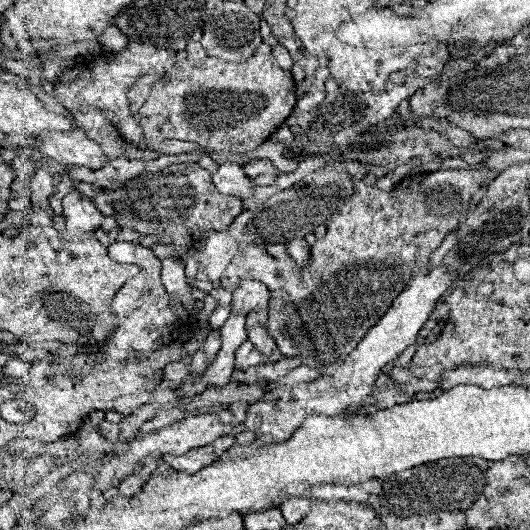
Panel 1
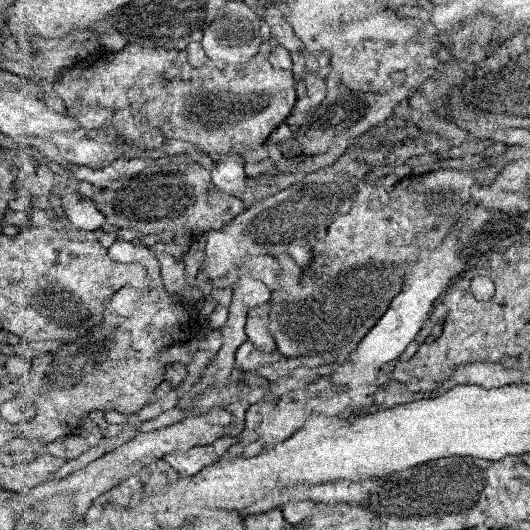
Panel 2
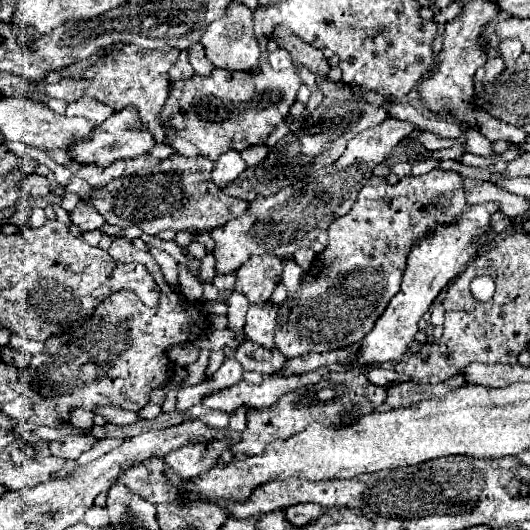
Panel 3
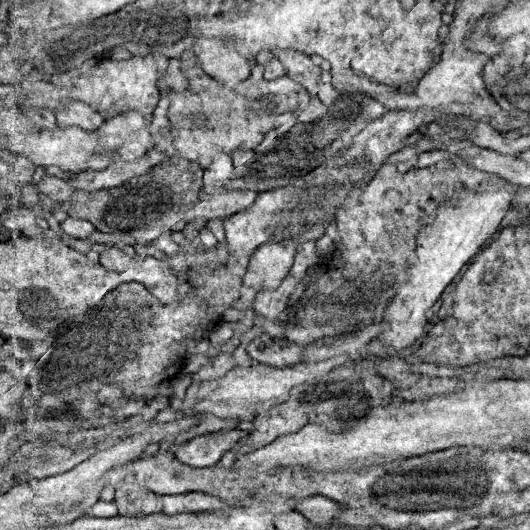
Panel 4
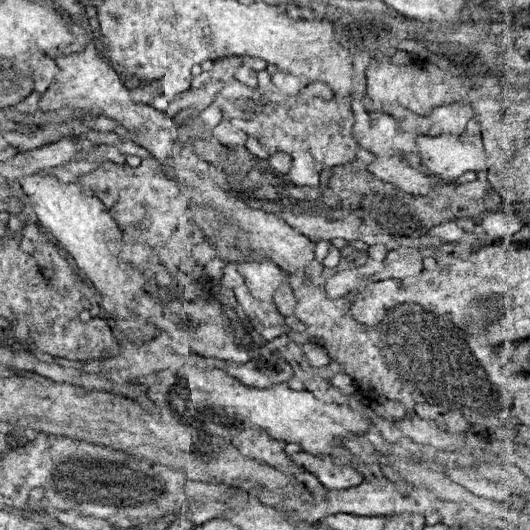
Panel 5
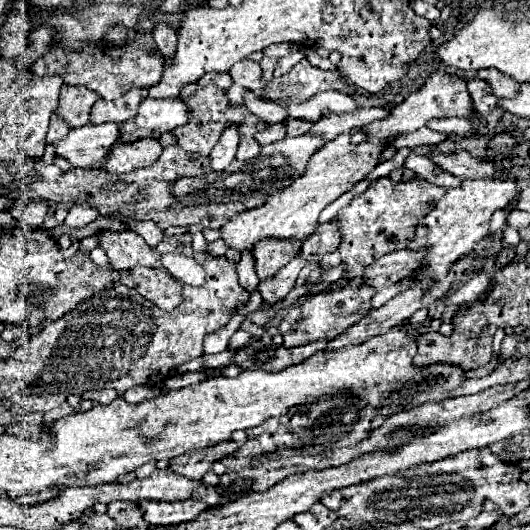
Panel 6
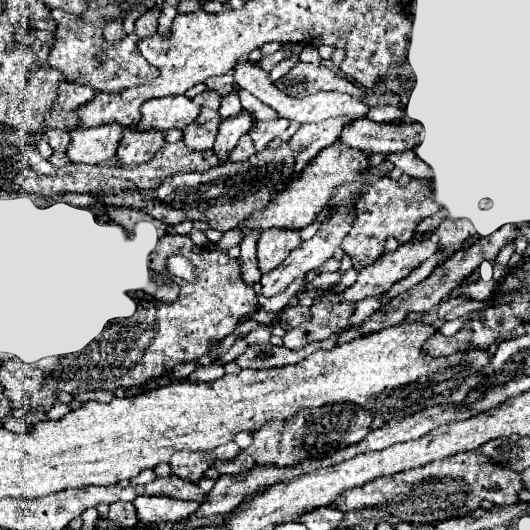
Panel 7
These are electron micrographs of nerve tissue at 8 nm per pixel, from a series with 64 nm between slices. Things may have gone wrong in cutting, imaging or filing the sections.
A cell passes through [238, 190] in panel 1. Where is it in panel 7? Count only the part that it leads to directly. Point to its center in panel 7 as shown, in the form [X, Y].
[230, 130]

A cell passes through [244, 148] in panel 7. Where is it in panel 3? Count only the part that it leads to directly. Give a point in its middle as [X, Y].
[255, 157]

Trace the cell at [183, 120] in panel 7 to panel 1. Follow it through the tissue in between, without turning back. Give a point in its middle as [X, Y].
[73, 147]

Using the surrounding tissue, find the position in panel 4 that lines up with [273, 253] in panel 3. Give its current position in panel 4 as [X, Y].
[282, 245]

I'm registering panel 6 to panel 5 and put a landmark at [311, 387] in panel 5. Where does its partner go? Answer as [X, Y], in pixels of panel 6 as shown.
[219, 373]

